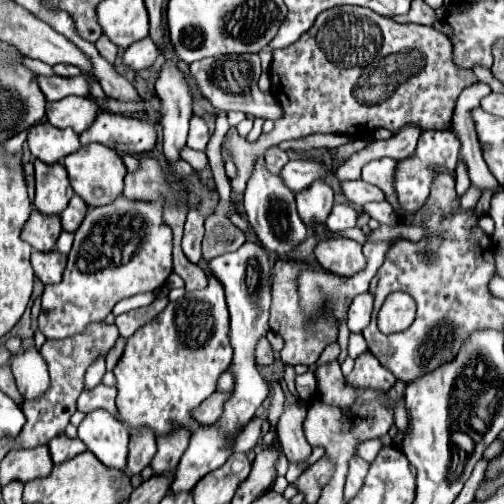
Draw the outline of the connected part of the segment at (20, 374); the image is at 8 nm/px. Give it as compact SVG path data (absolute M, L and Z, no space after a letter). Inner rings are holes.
M31 346L19 354L13 354L11 360L11 370L17 382L19 392L23 392L25 400L35 400L49 388L49 372L47 372L47 362L41 356L41 352Z

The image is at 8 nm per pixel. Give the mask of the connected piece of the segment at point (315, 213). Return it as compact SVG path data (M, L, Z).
M315 180L309 188L295 194L301 220L311 226L313 222L325 222L333 208L333 190L325 180Z

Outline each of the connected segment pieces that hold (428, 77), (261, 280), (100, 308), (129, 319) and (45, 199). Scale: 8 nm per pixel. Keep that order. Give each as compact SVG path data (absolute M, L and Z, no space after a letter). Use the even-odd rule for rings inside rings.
M335 6L325 10L303 38L283 50L273 52L271 94L283 104L285 112L283 118L275 122L273 132L263 134L257 142L247 142L235 132L235 128L229 130L227 146L237 166L237 178L231 180L233 192L243 194L243 188L253 172L255 158L263 156L269 146L281 144L285 140L305 138L315 132L335 132L347 136L367 136L377 128L389 128L391 132L397 132L409 122L419 124L423 130L443 130L451 120L457 96L471 82L477 82L477 76L451 64L451 42L433 26L397 24L395 20L383 18L381 14L361 6Z
M245 242L239 250L223 254L207 262L207 268L221 280L227 296L227 306L231 314L231 330L229 340L233 346L233 360L227 372L233 374L233 390L229 400L223 406L223 414L215 424L199 426L191 434L191 444L183 454L177 470L175 480L171 484L173 492L191 490L205 474L223 466L223 462L231 456L235 434L239 434L255 416L257 408L269 398L271 384L259 372L255 364L255 346L259 338L267 336L269 332L269 308L271 308L271 256L261 244Z
M123 194L107 204L91 208L75 232L63 280L47 286L39 314L39 330L49 340L69 338L91 322L103 322L113 306L139 292L159 290L173 272L172 230L163 222L165 202L129 200Z
M155 298L153 304L149 304L149 306L145 306L145 308L137 308L137 310L131 310L131 312L125 312L125 314L117 316L117 318L115 318L115 326L117 326L119 334L121 334L123 338L133 336L135 330L141 328L143 324L151 322L151 320L167 306L167 302L169 302L167 298Z
M35 160L35 208L43 214L61 214L73 190L63 164L43 164Z

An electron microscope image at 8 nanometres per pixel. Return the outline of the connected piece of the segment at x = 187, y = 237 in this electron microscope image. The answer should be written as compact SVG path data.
M191 200L191 208L185 222L185 234L183 234L183 252L191 262L201 262L201 240L203 240L203 222L205 218L197 212L195 202Z

